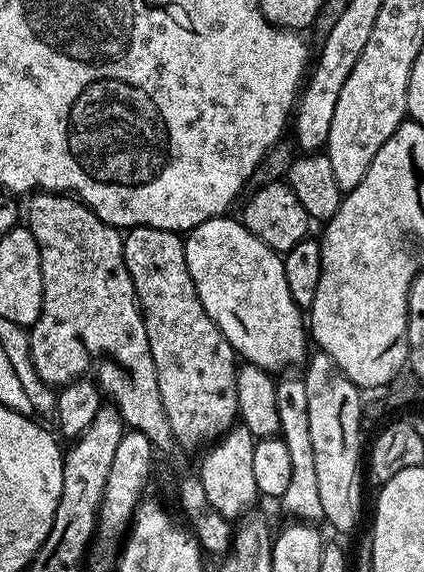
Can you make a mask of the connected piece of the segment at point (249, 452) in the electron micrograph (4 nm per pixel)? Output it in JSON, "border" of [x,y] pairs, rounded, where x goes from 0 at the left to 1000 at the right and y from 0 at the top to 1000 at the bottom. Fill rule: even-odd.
{"border":[[[557,740],[486,785],[491,790],[465,820],[474,850],[483,850],[483,871],[493,871],[502,892],[517,893],[542,913],[580,902],[604,886],[601,874],[613,872],[606,843],[597,836],[597,780],[604,767],[575,741]]]}

